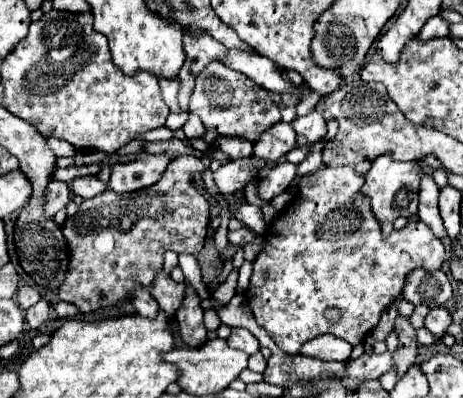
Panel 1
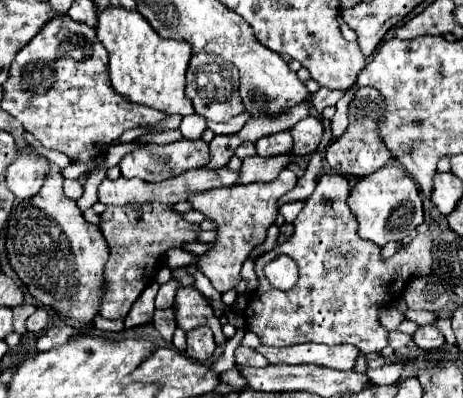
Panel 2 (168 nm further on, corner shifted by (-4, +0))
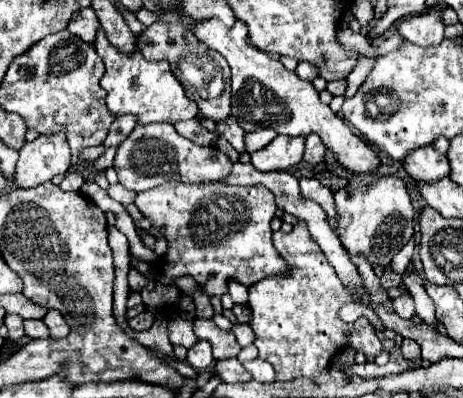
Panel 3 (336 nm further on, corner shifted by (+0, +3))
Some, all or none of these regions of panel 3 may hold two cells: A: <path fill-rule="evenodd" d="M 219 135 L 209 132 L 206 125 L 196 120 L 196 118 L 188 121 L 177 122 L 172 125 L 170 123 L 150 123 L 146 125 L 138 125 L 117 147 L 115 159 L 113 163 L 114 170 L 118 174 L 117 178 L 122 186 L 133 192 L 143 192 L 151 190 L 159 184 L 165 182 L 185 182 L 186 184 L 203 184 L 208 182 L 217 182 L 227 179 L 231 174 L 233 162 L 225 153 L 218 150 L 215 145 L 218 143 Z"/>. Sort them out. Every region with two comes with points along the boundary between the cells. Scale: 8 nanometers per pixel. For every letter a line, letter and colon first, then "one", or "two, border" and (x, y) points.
A: two, border (175, 125), (175, 129), (180, 134), (192, 141), (200, 145), (211, 145), (214, 147)

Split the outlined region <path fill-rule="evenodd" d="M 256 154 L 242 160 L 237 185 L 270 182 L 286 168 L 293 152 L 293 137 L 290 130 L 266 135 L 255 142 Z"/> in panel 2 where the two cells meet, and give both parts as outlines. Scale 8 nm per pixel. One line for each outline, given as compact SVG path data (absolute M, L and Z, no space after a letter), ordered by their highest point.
M290 130L279 131L277 134L266 135L255 142L256 154L261 157L288 155L293 152L293 137Z
M255 154L242 160L238 173L237 185L248 185L259 182L270 182L278 178L278 174L286 168L291 157L288 155L276 155L275 157L261 157Z

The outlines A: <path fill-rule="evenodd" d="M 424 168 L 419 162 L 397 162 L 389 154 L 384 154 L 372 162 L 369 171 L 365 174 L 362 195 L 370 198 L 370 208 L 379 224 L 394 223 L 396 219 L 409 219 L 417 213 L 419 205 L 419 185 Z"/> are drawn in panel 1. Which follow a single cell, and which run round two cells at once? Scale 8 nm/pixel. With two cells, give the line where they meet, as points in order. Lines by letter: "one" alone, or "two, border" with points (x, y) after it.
A: one

